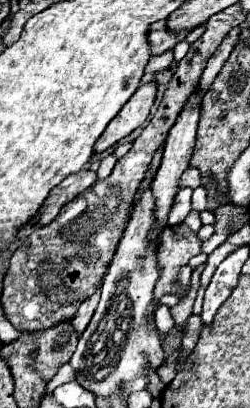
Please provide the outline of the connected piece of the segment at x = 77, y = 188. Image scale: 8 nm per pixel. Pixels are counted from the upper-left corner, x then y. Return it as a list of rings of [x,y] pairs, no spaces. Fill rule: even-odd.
[[[79,171],[75,175],[69,175],[65,181],[61,181],[51,191],[47,201],[43,203],[43,207],[39,211],[39,225],[51,223],[65,203],[73,201],[77,195],[81,195],[85,189],[89,189],[95,181],[97,181],[97,173],[93,173],[93,171]]]

